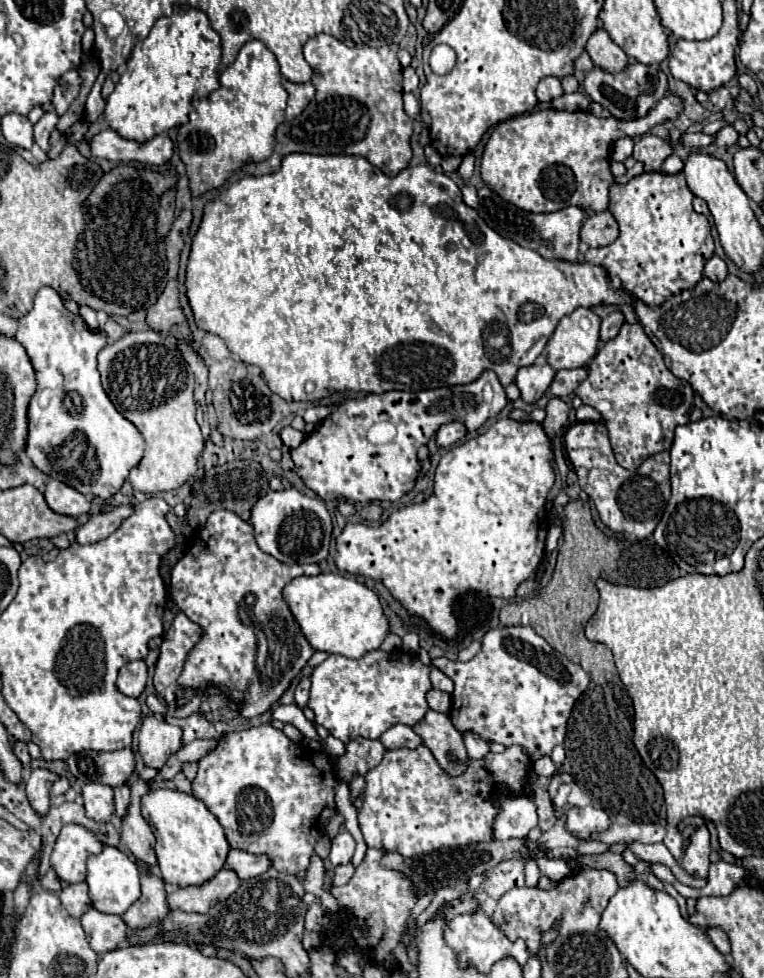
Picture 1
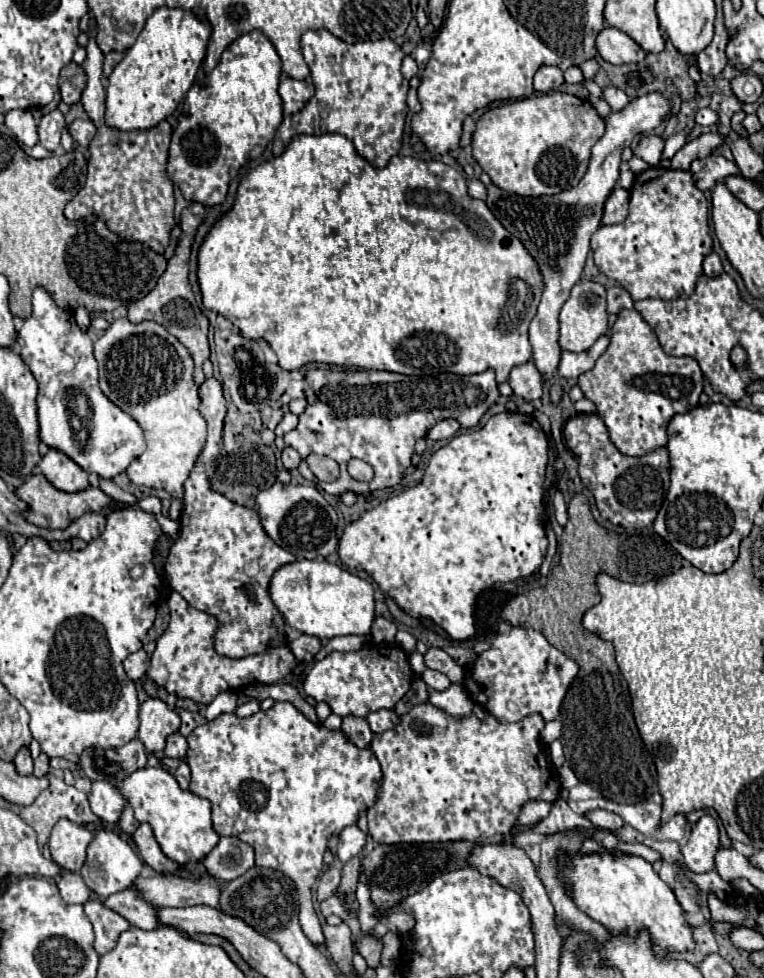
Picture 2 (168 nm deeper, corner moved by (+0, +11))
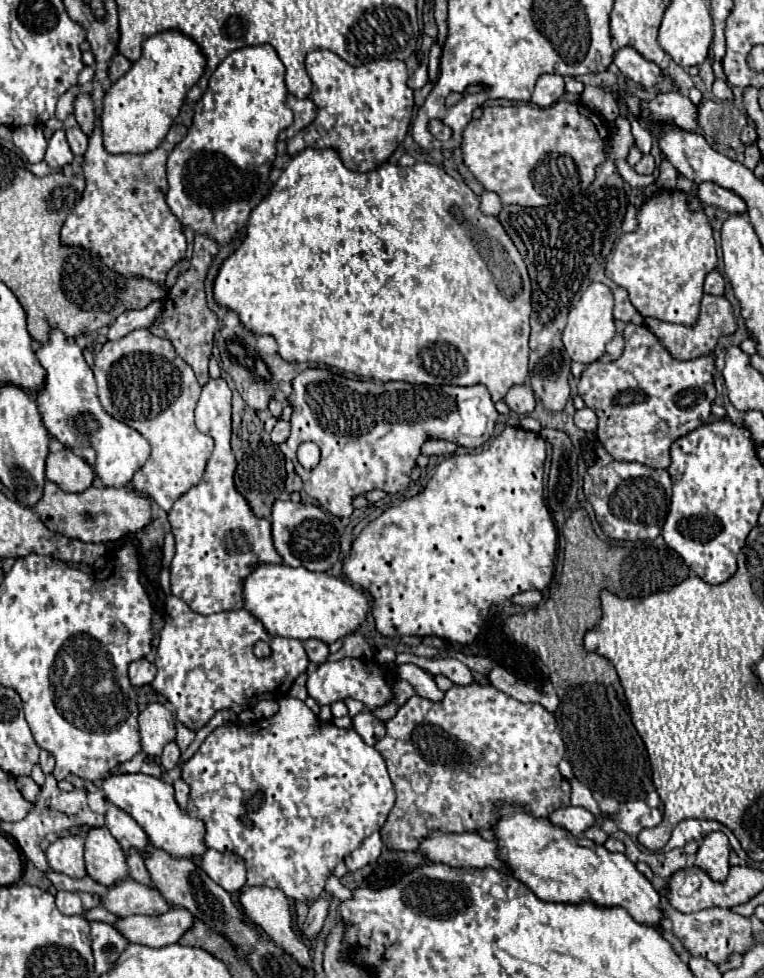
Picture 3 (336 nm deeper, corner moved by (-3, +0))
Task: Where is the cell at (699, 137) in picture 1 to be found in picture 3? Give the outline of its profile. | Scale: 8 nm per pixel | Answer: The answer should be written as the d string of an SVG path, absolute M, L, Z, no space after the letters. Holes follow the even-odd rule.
M643 155L643 159L635 165L635 171L637 171L639 175L651 175L653 169L655 169L655 161L653 161L651 155Z

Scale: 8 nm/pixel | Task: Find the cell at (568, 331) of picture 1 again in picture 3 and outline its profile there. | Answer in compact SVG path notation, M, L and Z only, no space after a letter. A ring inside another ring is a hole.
M591 283L587 291L581 295L579 303L569 311L567 325L563 329L563 343L573 361L591 363L605 355L607 343L615 335L615 319L613 319L613 291L603 283Z

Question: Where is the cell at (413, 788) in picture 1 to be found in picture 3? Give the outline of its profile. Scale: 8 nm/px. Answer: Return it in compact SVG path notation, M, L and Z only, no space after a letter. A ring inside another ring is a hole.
M471 683L471 685L453 685L449 691L445 691L443 699L441 701L429 701L429 699L423 699L419 695L413 695L405 705L399 707L397 715L391 717L389 721L385 721L385 737L375 745L375 749L383 755L385 763L387 763L387 771L389 771L389 777L393 781L393 787L397 791L397 801L395 801L395 807L391 809L385 825L381 827L381 837L383 837L383 845L387 849L393 849L393 851L417 851L419 843L423 837L427 837L431 831L453 831L453 833L469 833L469 831L481 831L481 829L489 829L497 817L495 813L495 803L499 799L505 799L505 801L513 801L513 803L523 803L531 809L531 813L535 817L547 817L549 813L553 813L555 809L559 807L569 807L569 797L571 797L571 783L569 779L565 779L557 765L559 761L563 759L563 753L565 753L565 745L561 741L561 735L559 735L559 729L555 725L555 717L553 713L549 713L543 705L539 703L521 703L509 695L505 695L503 691L495 689L491 683L487 685L481 685L481 683Z

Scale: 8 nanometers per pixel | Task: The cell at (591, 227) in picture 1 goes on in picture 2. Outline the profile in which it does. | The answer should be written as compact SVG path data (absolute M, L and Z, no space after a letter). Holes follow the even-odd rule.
M614 188L610 198L606 200L606 206L604 206L604 216L602 216L602 224L618 224L618 222L624 222L626 214L628 214L628 200L630 200L630 194L628 190L624 188Z

